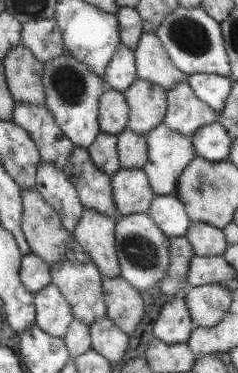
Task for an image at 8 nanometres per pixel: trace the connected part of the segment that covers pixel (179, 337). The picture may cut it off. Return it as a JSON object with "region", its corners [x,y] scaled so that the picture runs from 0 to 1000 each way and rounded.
{"region":[[[731,796],[714,807],[697,804],[639,877],[647,903],[702,920],[786,914],[803,893],[794,842],[773,799]]]}

